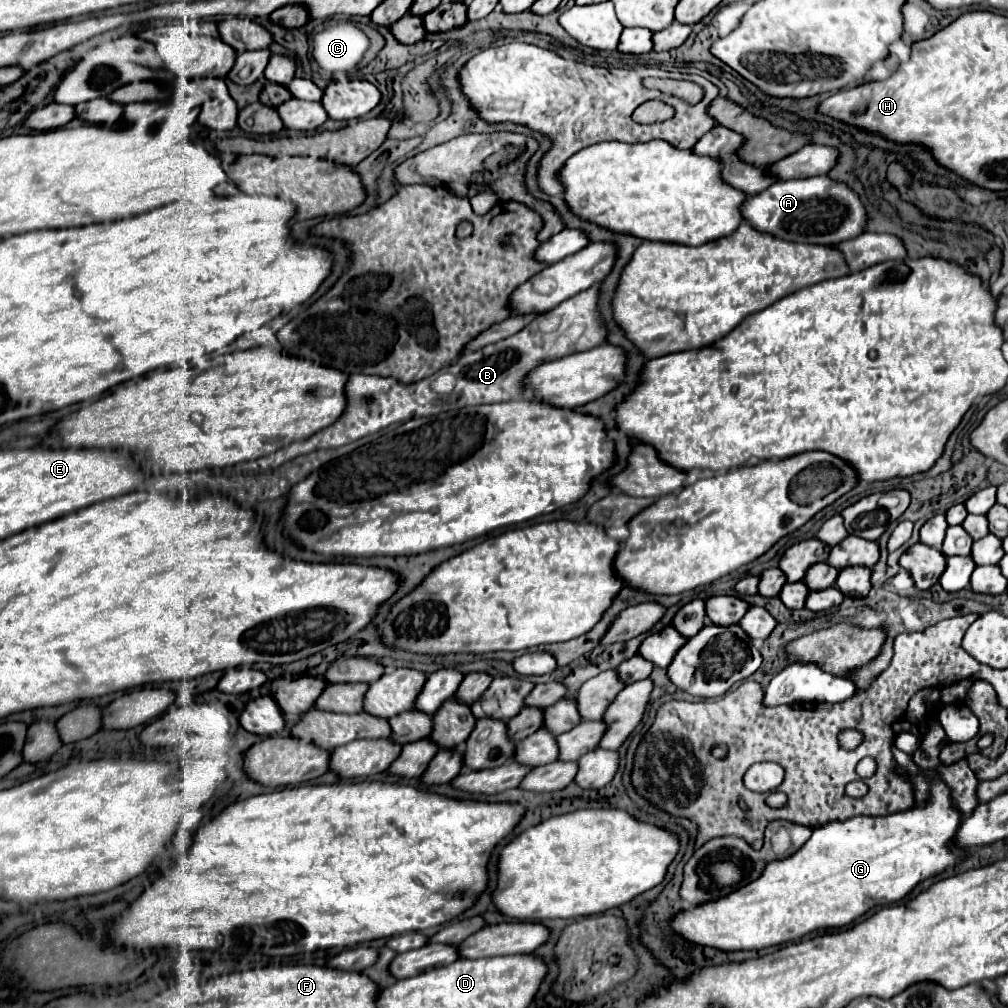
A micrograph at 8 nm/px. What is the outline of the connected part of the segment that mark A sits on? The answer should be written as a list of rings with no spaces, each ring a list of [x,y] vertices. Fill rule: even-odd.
[[[814,176],[814,178],[804,178],[804,180],[792,178],[792,180],[776,182],[770,188],[766,188],[764,192],[752,196],[746,202],[742,216],[754,228],[758,228],[762,232],[770,232],[782,240],[806,242],[806,244],[826,244],[826,246],[834,246],[834,244],[840,244],[844,240],[856,238],[860,234],[864,234],[866,226],[868,226],[866,206],[862,204],[860,196],[846,182],[832,180],[830,176]]]

